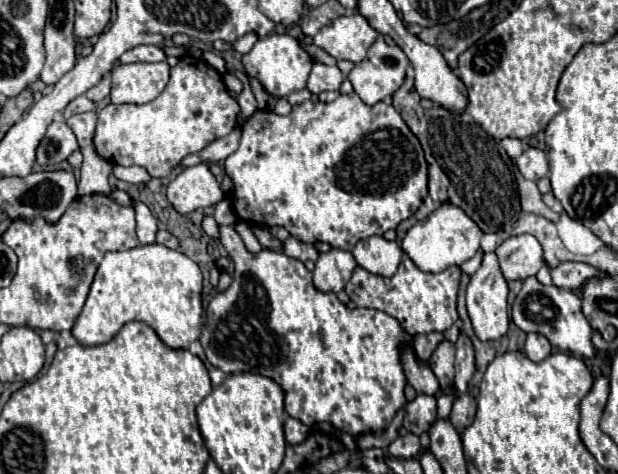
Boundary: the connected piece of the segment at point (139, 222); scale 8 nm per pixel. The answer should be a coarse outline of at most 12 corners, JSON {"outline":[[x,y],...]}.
{"outline":[[140,201],[136,209],[136,235],[140,243],[154,243],[156,217]]}

